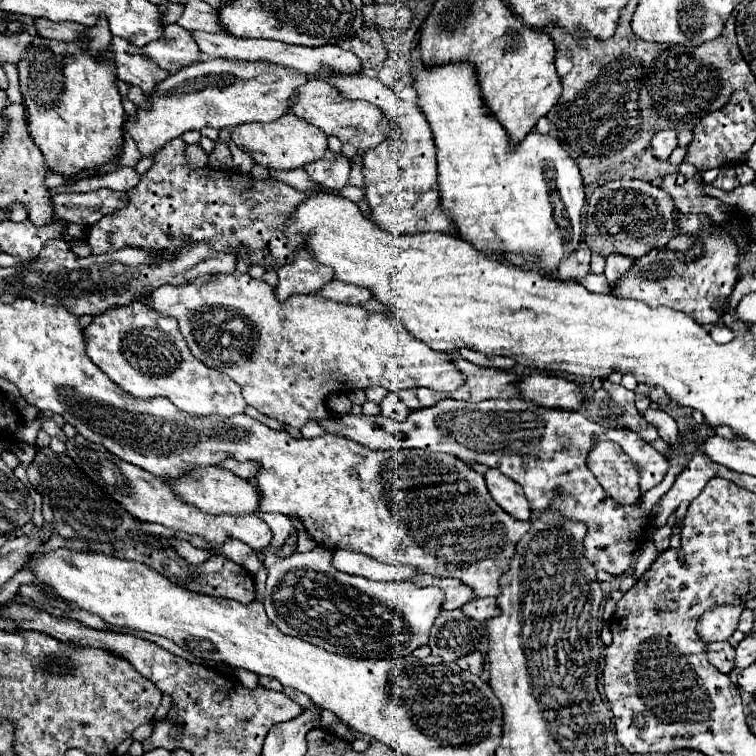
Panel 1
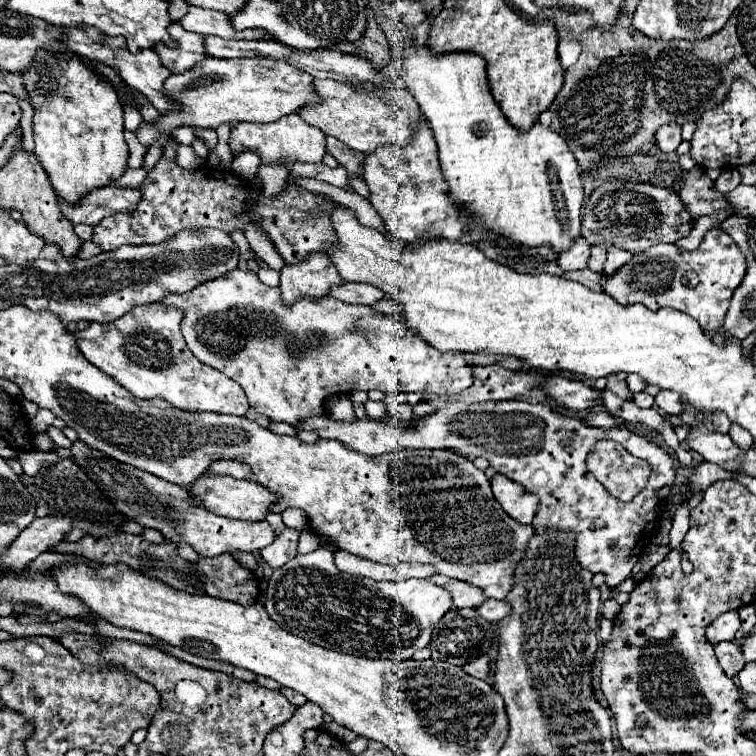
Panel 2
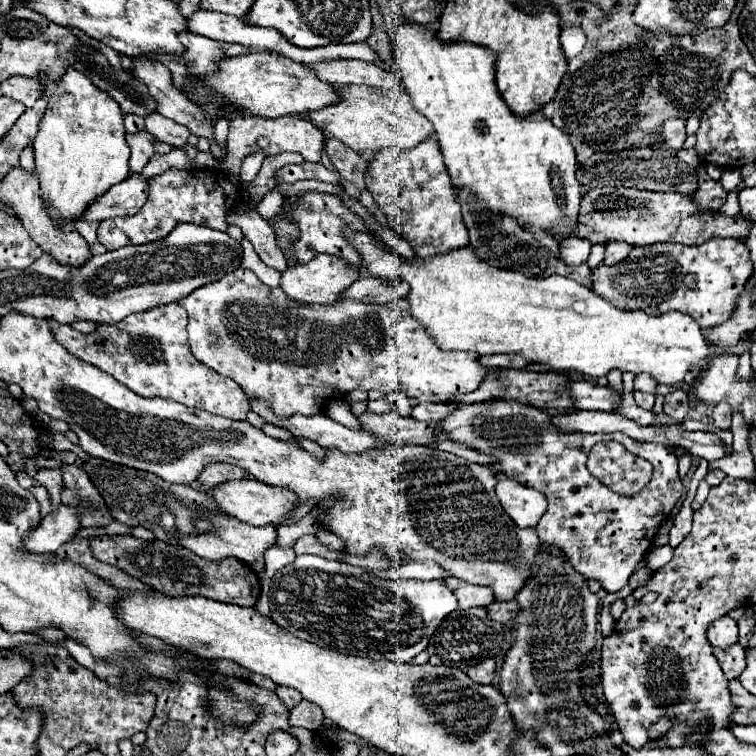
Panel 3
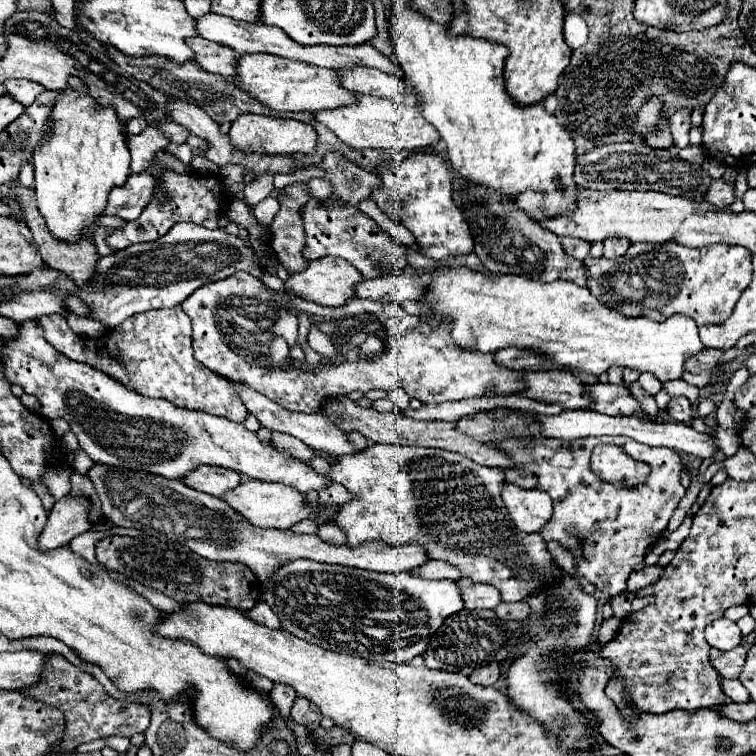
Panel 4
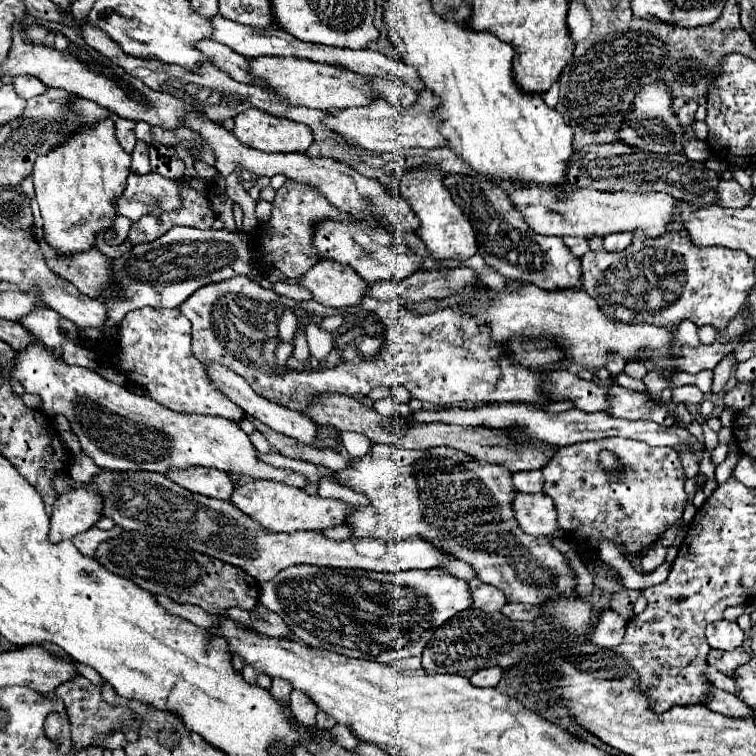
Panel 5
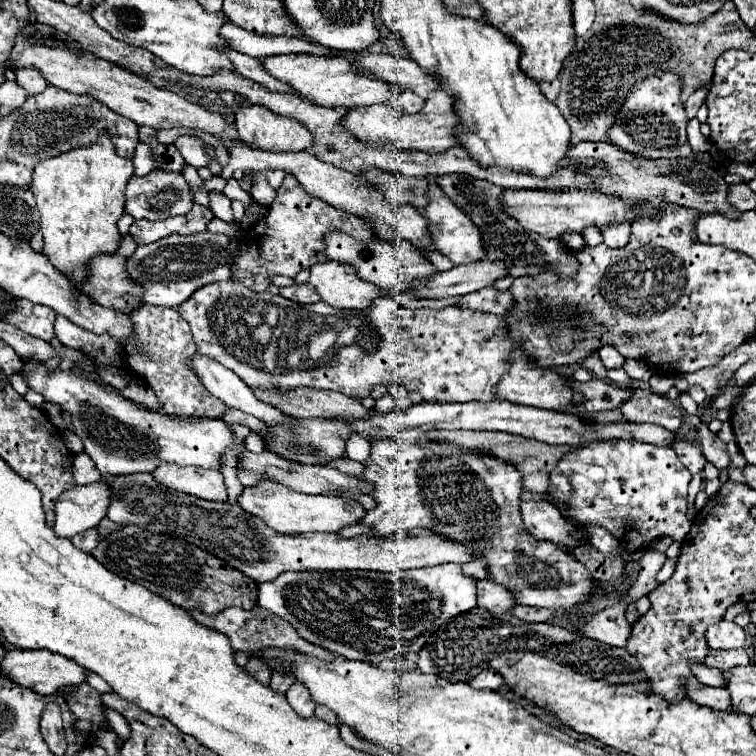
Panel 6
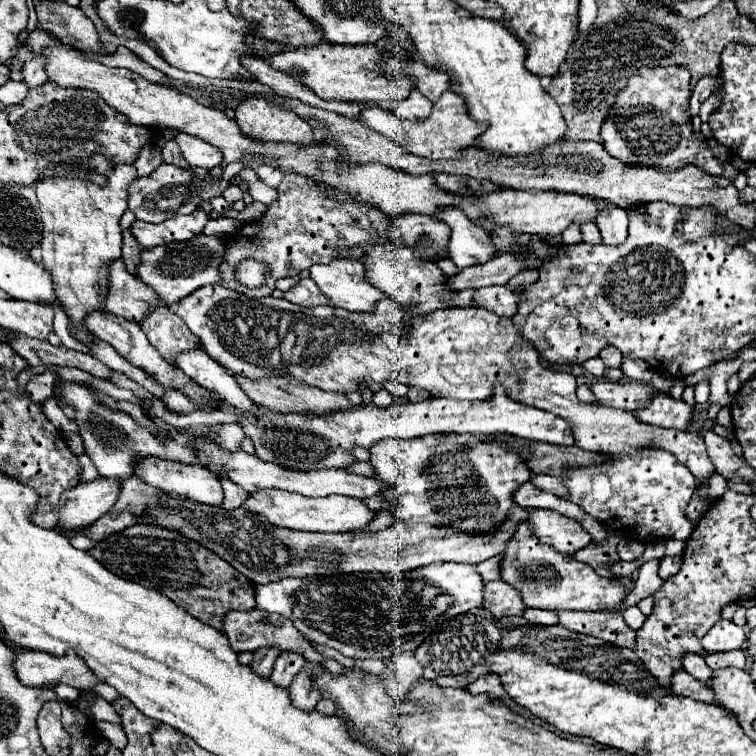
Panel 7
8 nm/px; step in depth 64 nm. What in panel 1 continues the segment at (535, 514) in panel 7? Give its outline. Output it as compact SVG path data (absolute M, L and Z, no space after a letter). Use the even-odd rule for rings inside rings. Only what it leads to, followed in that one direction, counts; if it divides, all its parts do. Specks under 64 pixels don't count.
M488 468L484 474L484 480L488 484L488 492L492 494L494 502L502 506L510 516L516 520L528 520L530 518L530 504L514 480L508 480L504 474Z

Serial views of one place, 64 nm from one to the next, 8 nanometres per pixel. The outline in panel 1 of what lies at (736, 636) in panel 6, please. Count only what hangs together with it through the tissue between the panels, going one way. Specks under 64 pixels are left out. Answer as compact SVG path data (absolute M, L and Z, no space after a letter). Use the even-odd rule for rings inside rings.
M722 604L716 608L710 608L704 612L704 616L698 620L698 634L704 642L718 642L718 640L728 640L732 632L736 630L738 618L744 610L744 604L740 606L730 606Z

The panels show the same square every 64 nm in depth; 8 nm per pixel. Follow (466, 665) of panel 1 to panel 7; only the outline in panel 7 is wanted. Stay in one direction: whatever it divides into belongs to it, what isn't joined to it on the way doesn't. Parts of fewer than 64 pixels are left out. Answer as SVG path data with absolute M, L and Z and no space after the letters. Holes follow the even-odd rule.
M484 674L484 676L480 676L476 682L472 682L472 684L468 686L468 690L470 690L472 694L482 694L482 692L486 692L486 694L490 694L492 698L502 698L502 696L504 696L504 688L502 688L500 678L498 678L496 674Z

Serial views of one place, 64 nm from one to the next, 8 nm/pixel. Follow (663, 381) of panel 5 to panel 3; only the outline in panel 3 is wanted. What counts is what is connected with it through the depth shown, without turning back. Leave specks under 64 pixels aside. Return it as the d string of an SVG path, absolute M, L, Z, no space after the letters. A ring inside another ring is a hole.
M638 374L638 376L634 378L634 390L640 390L640 392L654 392L654 388L656 388L656 382L654 382L650 376Z

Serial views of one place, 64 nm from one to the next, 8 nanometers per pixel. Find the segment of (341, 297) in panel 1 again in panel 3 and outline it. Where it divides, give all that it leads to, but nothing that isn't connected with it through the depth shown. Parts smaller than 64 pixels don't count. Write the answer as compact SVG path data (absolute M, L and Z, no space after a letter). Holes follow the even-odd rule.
M358 278L354 284L350 284L344 292L342 298L348 300L358 300L364 304L386 304L398 298L404 298L408 294L408 284L406 282L392 282L386 284L378 278Z

